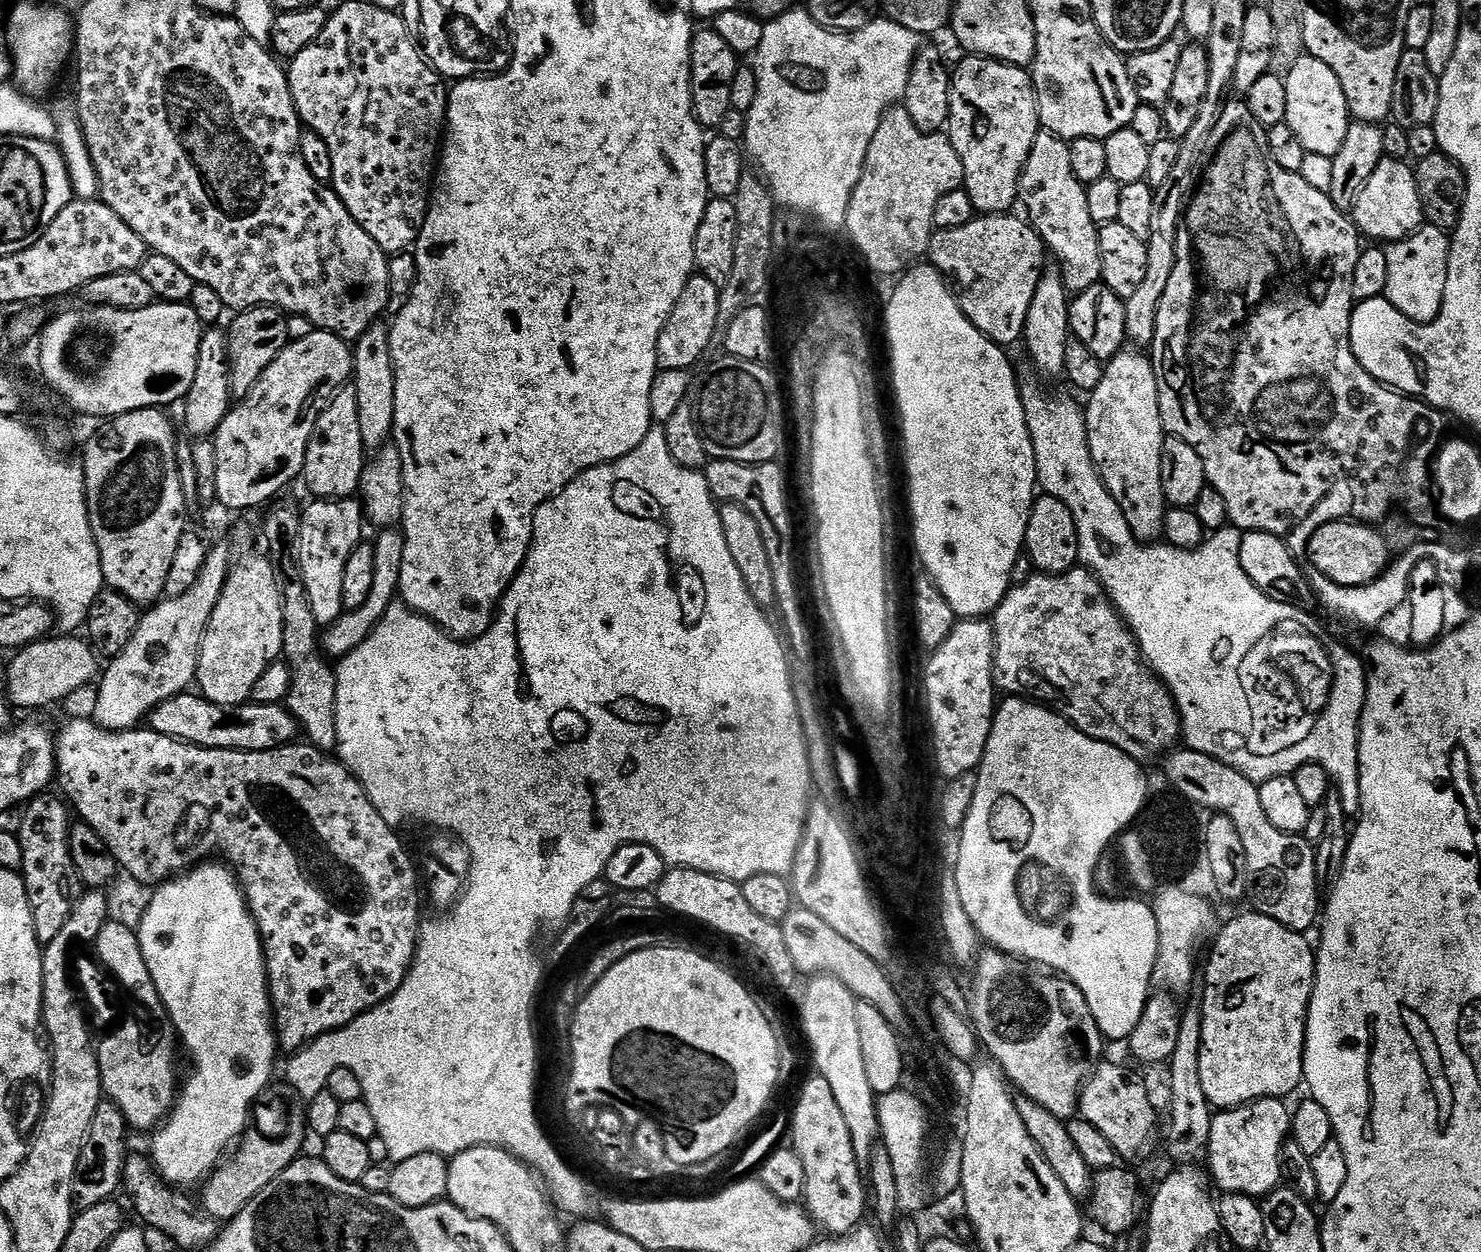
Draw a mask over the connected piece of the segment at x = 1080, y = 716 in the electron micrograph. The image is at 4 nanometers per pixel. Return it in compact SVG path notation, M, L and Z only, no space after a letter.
M1077 566L1071 568L1068 572L1063 572L1062 574L1058 574L1057 576L1049 576L1047 574L1034 574L1030 577L1026 582L1022 582L1021 584L1013 584L1011 588L1008 589L1008 593L1004 595L1004 600L1000 603L994 613L994 627L996 629L996 653L994 654L994 670L992 671L992 677L994 678L994 682L996 683L997 689L1001 693L1007 694L1012 698L1031 698L1057 712L1060 715L1066 717L1070 723L1075 726L1078 730L1082 730L1086 733L1090 738L1094 738L1098 742L1106 742L1110 746L1114 746L1118 750L1122 750L1128 756L1135 756L1137 758L1145 758L1144 756L1157 756L1157 758L1163 757L1165 754L1173 751L1181 743L1182 733L1180 731L1180 711L1176 708L1176 703L1174 702L1174 698L1168 693L1168 688L1163 682L1161 682L1156 673L1152 671L1151 668L1148 667L1147 664L1144 663L1141 655L1140 648L1136 644L1136 640L1132 636L1132 630L1128 627L1123 616L1117 612L1116 607L1112 604L1111 598L1104 593L1104 587L1099 584L1096 580L1095 576L1092 575L1091 572L1088 571L1087 568L1083 566Z

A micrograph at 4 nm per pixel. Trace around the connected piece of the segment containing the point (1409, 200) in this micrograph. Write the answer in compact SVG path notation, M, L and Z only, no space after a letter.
M1380 160L1378 170L1374 170L1374 174L1370 174L1370 182L1366 182L1366 190L1358 194L1358 202L1352 207L1350 219L1361 237L1368 239L1369 236L1372 242L1405 240L1418 231L1425 218L1413 165L1403 160Z

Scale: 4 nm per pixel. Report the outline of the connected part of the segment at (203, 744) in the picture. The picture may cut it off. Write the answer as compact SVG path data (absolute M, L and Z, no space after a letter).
M181 694L162 702L148 717L146 724L151 731L171 740L181 740L184 744L196 744L200 748L225 748L235 752L265 752L271 748L283 748L284 745L293 743L298 736L296 720L288 713L283 703L254 704L249 702L227 708L211 704L199 694Z

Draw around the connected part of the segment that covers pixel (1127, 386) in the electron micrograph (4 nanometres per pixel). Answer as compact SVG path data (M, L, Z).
M1125 350L1105 363L1102 382L1087 397L1084 417L1092 461L1099 470L1108 493L1112 495L1114 502L1118 502L1136 539L1141 542L1156 542L1164 535L1164 519L1170 507L1162 490L1162 446L1166 433L1160 417L1160 391L1152 361L1145 353L1144 356L1140 353L1143 351L1132 351L1136 352Z

